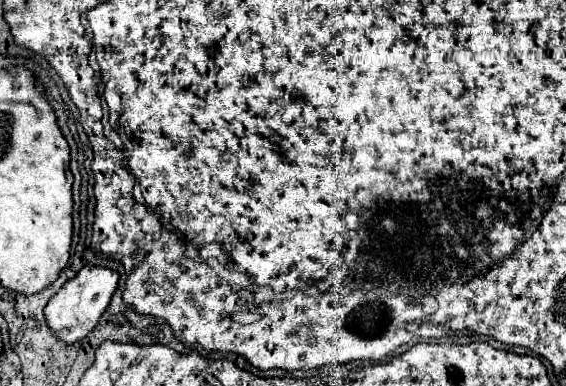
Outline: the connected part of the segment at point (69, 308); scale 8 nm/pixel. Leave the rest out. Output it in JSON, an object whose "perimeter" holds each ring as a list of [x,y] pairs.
{"perimeter":[[[90,265],[82,267],[76,273],[76,277],[70,279],[70,281],[66,281],[62,285],[62,289],[48,301],[48,305],[44,309],[48,327],[58,335],[58,339],[66,341],[68,345],[84,339],[96,327],[100,315],[108,307],[110,297],[116,291],[118,279],[120,279],[120,275],[116,271],[112,271],[112,269],[90,267]]]}

